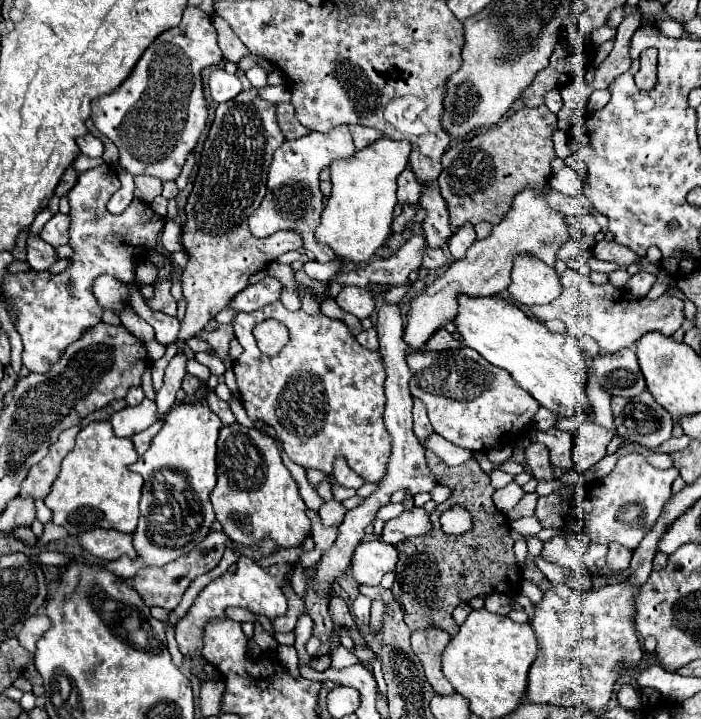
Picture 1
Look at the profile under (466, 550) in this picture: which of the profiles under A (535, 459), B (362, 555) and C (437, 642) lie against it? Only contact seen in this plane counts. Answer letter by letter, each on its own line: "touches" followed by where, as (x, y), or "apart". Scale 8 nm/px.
A: apart
B: touches (398, 557)
C: touches (433, 628)

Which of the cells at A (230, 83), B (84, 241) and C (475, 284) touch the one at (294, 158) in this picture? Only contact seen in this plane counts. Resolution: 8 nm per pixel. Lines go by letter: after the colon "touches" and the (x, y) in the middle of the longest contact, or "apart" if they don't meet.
A: apart
B: apart
C: apart

